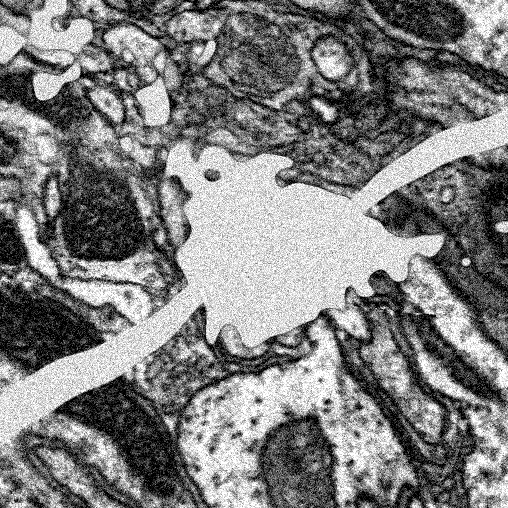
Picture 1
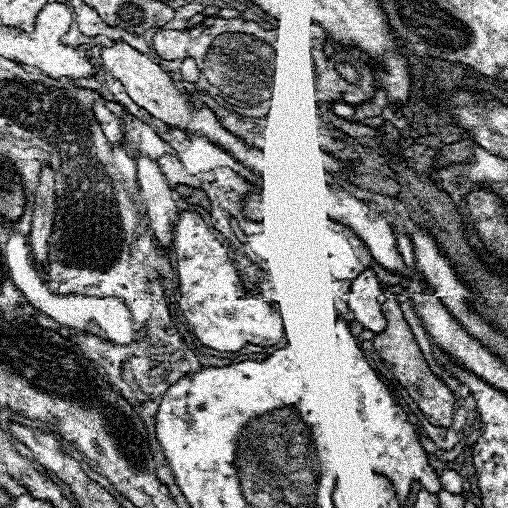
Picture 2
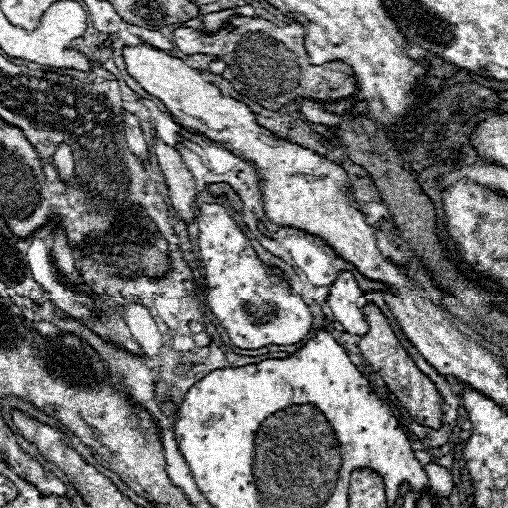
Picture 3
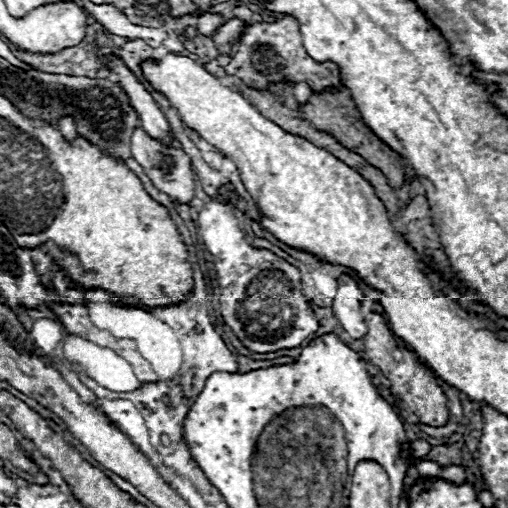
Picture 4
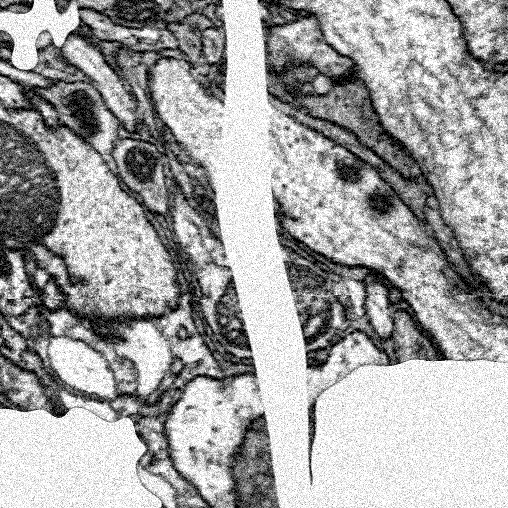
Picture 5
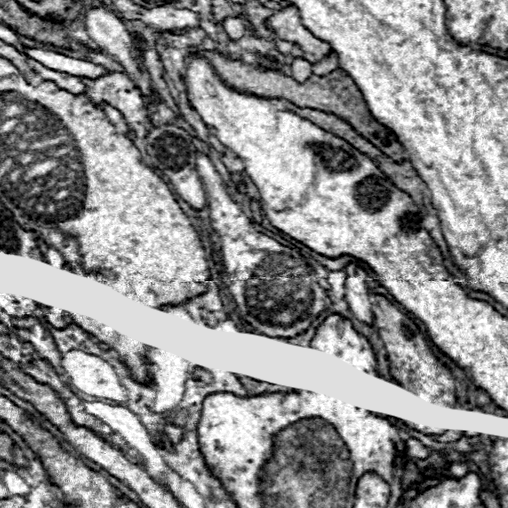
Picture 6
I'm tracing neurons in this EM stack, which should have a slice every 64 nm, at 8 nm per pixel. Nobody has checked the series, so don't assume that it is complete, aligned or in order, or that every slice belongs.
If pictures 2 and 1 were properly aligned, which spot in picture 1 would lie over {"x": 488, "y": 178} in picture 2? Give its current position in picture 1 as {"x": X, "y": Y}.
{"x": 479, "y": 194}

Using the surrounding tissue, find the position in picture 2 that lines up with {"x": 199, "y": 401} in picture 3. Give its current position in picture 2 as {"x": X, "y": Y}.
{"x": 179, "y": 403}

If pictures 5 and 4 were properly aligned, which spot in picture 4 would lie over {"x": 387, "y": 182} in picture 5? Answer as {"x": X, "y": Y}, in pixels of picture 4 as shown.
{"x": 376, "y": 183}

